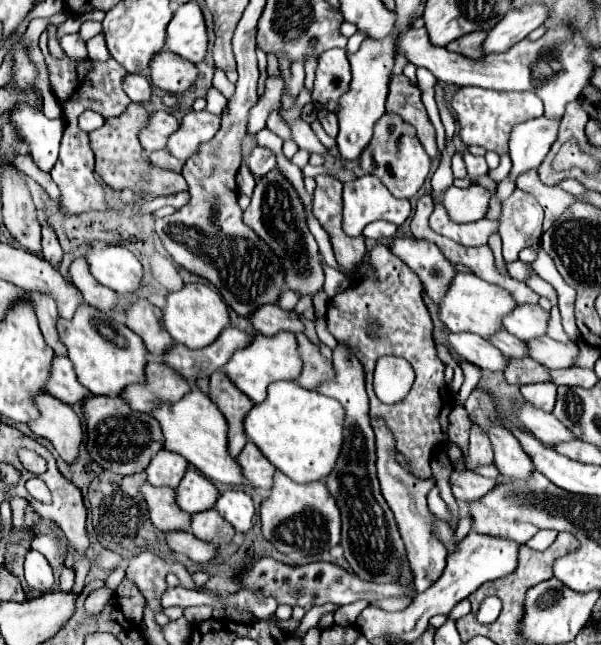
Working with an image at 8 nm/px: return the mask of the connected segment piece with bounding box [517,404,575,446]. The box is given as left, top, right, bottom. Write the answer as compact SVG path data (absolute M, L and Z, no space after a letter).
M523 404L517 410L517 414L519 414L519 424L525 426L529 432L533 432L533 436L547 446L557 446L561 442L575 440L575 434L549 412L541 412L531 404Z

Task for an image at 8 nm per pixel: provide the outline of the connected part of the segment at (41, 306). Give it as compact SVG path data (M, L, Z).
M33 292L31 296L33 296L35 306L37 306L39 328L41 328L43 336L45 336L45 342L55 350L57 356L67 356L67 348L61 344L61 340L57 336L57 330L55 330L59 314L57 314L57 306L53 304L53 298L45 296L45 294L39 294L39 292Z

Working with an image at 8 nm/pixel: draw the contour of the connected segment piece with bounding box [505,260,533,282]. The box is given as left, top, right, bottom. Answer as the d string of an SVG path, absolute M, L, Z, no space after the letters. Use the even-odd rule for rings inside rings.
M517 260L517 262L505 262L505 268L507 268L507 272L509 272L513 278L517 278L517 280L521 280L521 282L525 282L527 274L533 272L531 266L525 266L521 260Z

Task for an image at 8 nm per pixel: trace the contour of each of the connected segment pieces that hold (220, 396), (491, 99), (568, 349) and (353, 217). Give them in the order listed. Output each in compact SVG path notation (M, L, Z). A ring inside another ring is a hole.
M217 370L211 374L209 382L209 398L219 406L223 416L229 424L229 452L237 456L243 446L247 444L247 434L243 428L243 420L247 412L255 406L255 402L245 396L229 378L225 372Z
M461 88L449 102L455 118L461 122L461 138L465 144L483 146L497 154L509 154L509 136L515 124L543 114L543 104L531 92L495 92L485 88Z
M541 336L529 342L531 358L547 368L571 368L579 356L575 342L557 342L549 336Z
M365 176L361 180L351 180L343 184L343 232L349 236L359 236L369 222L385 220L401 226L411 212L409 200L399 200L391 196L391 192L381 186L381 180L375 176Z

